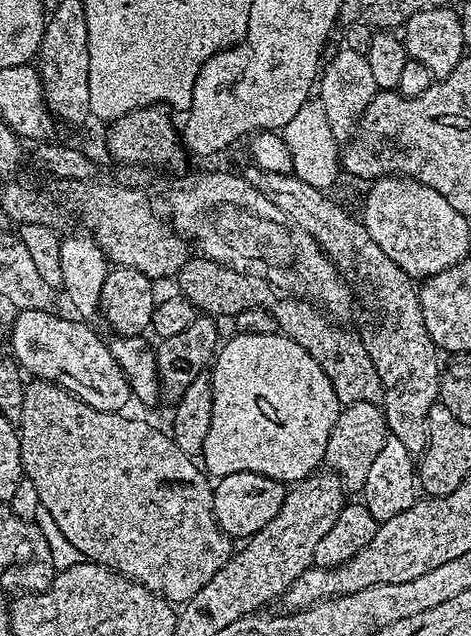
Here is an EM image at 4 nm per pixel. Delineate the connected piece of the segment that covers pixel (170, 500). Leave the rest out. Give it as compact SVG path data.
M30 382L25 384L22 393L22 410L16 416L16 430L20 441L22 469L25 475L32 479L41 510L52 515L52 521L56 521L56 525L60 527L60 533L64 533L64 537L68 537L68 541L72 541L72 545L83 560L98 563L101 567L108 567L111 571L127 575L135 583L144 585L148 590L161 595L171 604L183 605L189 602L194 594L204 589L204 585L207 585L208 581L216 576L217 571L225 565L232 554L230 536L225 535L219 529L217 520L212 518L212 483L207 472L191 456L176 449L176 445L170 440L170 436L165 430L157 431L152 424L145 423L142 419L129 419L126 415L118 415L117 410L101 411L96 409L92 405L80 401L56 383Z

